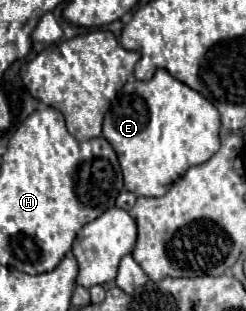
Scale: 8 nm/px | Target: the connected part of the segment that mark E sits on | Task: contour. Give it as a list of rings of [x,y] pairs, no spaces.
[[[165,69],[149,81],[125,83],[103,121],[103,137],[119,157],[125,189],[137,197],[161,197],[189,167],[205,163],[219,149],[219,129],[215,105]]]

